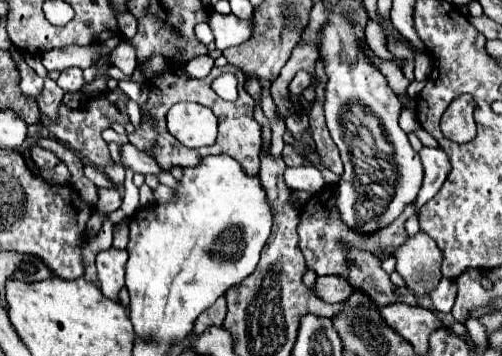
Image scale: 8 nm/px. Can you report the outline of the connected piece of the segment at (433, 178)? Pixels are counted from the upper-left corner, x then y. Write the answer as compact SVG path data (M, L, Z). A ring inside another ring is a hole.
M423 147L419 151L419 157L421 157L423 167L425 167L425 179L423 179L423 187L421 187L417 201L415 201L415 217L419 217L419 209L439 191L439 187L443 185L447 173L451 169L447 155L441 149Z

